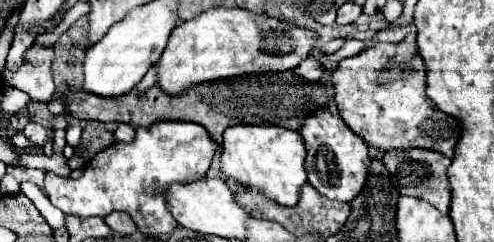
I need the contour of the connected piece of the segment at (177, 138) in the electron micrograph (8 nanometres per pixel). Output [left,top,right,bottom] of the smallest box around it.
[44,121,218,225]

